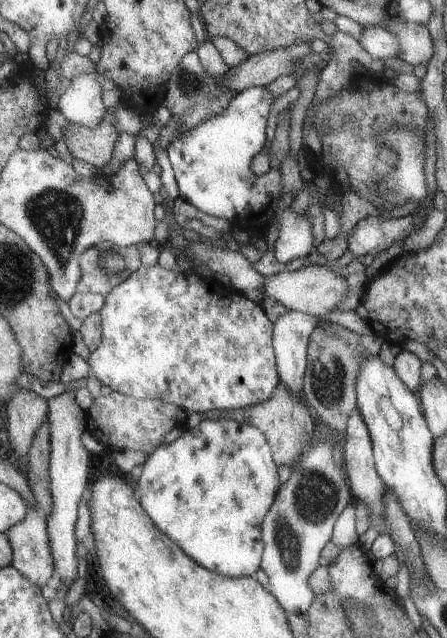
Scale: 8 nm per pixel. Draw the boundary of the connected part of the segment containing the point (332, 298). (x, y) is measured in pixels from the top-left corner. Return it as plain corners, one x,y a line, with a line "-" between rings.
315,264
294,271
284,270
273,277
265,277
261,301
265,298
272,298
282,303
288,310
321,318
326,313
332,312
349,292
345,279
345,276
329,270
326,266
317,266

